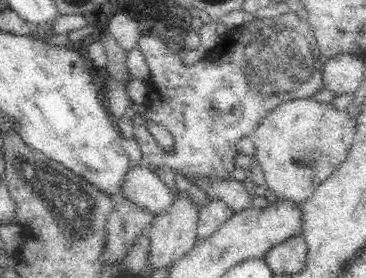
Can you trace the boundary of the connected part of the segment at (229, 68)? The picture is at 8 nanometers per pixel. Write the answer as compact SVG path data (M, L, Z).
M279 16L271 20L250 20L249 23L245 23L238 28L228 31L227 35L218 43L216 47L209 50L203 59L193 65L185 65L185 63L181 60L179 53L171 51L171 49L169 49L163 41L160 41L153 35L142 36L138 44L138 49L143 54L147 67L149 67L149 79L145 84L146 89L148 90L148 103L152 106L147 106L145 115L147 115L147 119L149 119L149 121L155 121L155 123L166 127L174 139L174 150L167 153L162 150L159 144L157 144L153 136L151 136L148 130L145 129L145 125L143 125L143 123L132 123L133 127L135 127L134 139L137 141L137 145L139 145L142 149L142 160L140 165L143 169L149 169L154 172L161 166L168 166L172 169L178 170L181 175L185 175L185 177L189 180L193 179L193 177L199 177L199 175L214 177L215 179L227 179L227 177L230 177L229 175L231 175L231 171L236 169L234 162L235 158L241 153L238 149L239 143L243 139L250 138L251 133L254 129L257 129L259 123L261 123L261 120L267 114L271 114L275 109L277 109L277 107L279 107L279 105L282 105L287 101L313 97L313 95L317 94L321 91L320 89L323 88L323 62L325 59L319 53L317 42L315 42L315 34L313 34L311 26L309 26L305 20L301 20L301 17L299 16L297 17L297 22L295 22L292 26L287 23L283 23Z

